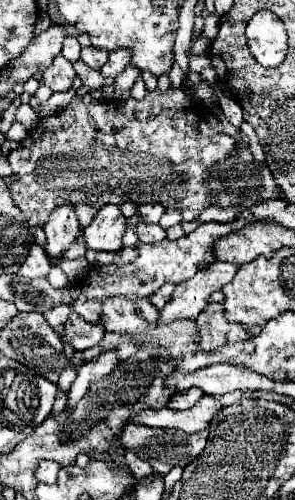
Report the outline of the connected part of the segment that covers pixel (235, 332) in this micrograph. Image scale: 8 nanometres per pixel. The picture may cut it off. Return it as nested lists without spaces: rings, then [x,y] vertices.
[[[213,302],[207,304],[207,308],[197,318],[197,324],[201,326],[201,348],[205,352],[211,352],[215,350],[215,346],[227,342],[242,342],[251,337],[241,324],[225,320],[223,311],[223,304]]]

